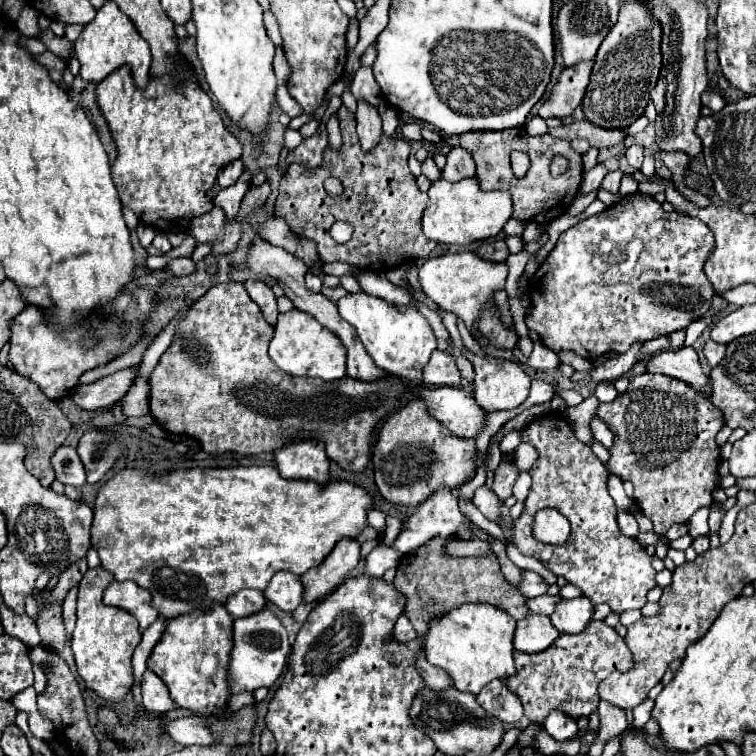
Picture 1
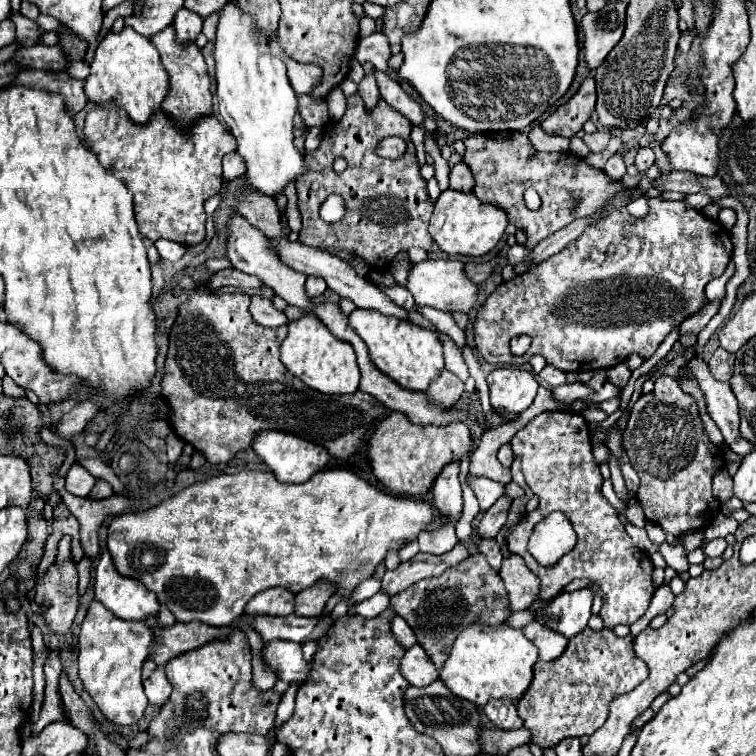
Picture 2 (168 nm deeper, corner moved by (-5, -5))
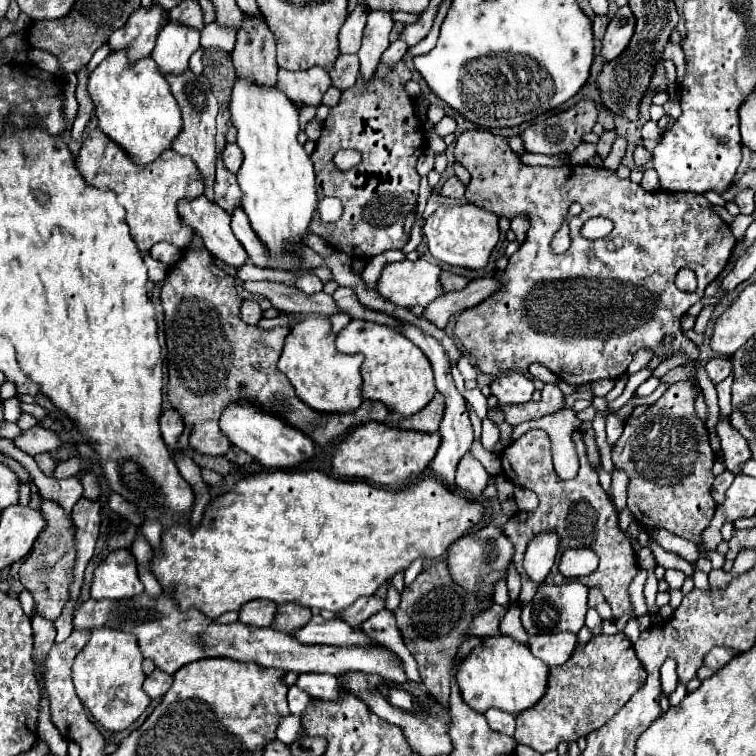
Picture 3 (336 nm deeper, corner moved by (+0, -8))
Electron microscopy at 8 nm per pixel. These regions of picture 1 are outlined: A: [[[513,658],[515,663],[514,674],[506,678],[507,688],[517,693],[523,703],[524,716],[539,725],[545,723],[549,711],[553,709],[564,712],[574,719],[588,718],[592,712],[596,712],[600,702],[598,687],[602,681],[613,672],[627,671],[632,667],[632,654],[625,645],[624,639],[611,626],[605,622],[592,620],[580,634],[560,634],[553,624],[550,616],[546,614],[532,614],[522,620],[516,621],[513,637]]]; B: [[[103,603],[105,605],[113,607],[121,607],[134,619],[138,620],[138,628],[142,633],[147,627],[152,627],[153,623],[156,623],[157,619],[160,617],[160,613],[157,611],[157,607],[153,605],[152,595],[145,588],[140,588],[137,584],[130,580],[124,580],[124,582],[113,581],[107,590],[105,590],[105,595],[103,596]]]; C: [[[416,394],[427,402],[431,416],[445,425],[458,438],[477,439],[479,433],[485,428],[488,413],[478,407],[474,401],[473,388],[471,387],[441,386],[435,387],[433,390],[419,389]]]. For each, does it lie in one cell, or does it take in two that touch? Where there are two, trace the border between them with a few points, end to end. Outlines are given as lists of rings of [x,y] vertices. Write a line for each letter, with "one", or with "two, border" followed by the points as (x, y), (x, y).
A: two, border (560, 635), (545, 649), (540, 651), (532, 653), (514, 651)
B: one
C: one

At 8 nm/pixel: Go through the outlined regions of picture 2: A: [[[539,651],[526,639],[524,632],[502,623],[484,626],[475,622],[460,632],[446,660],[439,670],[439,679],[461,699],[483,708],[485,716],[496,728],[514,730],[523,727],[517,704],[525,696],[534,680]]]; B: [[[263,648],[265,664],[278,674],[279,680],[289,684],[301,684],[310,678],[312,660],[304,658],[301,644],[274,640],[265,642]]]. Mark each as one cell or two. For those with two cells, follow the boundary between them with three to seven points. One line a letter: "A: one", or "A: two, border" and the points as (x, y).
A: two, border (515, 702), (511, 699), (493, 698), (483, 708)
B: one

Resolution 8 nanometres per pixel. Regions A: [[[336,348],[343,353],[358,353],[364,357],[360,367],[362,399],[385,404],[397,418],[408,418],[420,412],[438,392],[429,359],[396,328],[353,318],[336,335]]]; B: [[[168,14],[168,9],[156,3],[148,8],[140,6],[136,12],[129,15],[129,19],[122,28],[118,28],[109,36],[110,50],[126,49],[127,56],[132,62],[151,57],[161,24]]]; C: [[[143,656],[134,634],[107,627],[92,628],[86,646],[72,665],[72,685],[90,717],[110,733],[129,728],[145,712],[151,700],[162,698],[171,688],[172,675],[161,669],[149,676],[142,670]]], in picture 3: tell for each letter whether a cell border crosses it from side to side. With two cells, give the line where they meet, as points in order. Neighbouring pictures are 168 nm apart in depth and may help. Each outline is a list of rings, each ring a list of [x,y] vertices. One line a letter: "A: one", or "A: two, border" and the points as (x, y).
A: one
B: one
C: two, border (146, 676), (142, 681), (141, 687), (151, 699)

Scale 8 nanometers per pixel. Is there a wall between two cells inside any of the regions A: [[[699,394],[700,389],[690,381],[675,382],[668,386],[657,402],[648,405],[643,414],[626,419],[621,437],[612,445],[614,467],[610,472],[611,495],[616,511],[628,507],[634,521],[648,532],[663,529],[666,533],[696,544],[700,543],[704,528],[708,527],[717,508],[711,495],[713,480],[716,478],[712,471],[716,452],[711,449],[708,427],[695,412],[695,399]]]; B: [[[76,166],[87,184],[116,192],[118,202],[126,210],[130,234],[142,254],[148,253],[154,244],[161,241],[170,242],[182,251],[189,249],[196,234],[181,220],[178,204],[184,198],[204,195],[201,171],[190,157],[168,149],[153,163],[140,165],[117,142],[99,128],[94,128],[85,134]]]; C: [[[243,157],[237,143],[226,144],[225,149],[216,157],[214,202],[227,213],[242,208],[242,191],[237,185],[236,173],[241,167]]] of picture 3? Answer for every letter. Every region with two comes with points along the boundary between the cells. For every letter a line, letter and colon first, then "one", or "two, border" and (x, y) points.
A: two, border (614, 467), (616, 466), (621, 469), (628, 478), (626, 506)
B: one
C: two, border (221, 152), (222, 163), (235, 173)

